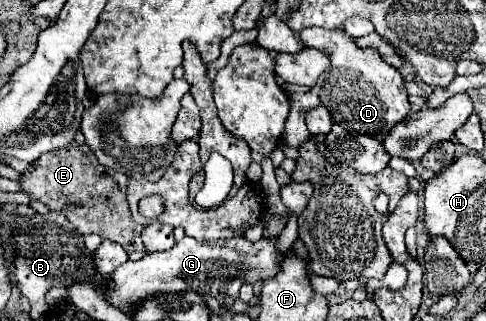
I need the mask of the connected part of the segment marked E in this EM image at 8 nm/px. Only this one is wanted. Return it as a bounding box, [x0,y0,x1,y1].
[18,140,146,254]

